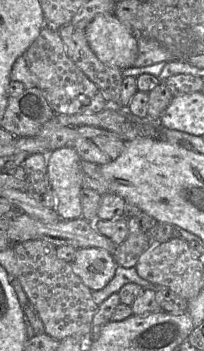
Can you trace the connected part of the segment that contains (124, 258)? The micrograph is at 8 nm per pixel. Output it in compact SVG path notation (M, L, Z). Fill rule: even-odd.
M145 212L127 219L128 237L112 253L120 267L135 268L140 256L151 246L179 237L181 228L160 222Z

